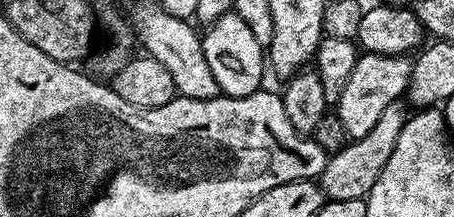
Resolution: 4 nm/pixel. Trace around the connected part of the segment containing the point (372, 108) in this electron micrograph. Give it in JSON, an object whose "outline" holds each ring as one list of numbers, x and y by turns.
{"outline":[[361,53,357,56,355,69,343,87,343,93,335,104,335,112,343,123,343,129,350,140,367,137,375,129,383,109,398,102,409,88,414,60,409,55,371,55]]}

